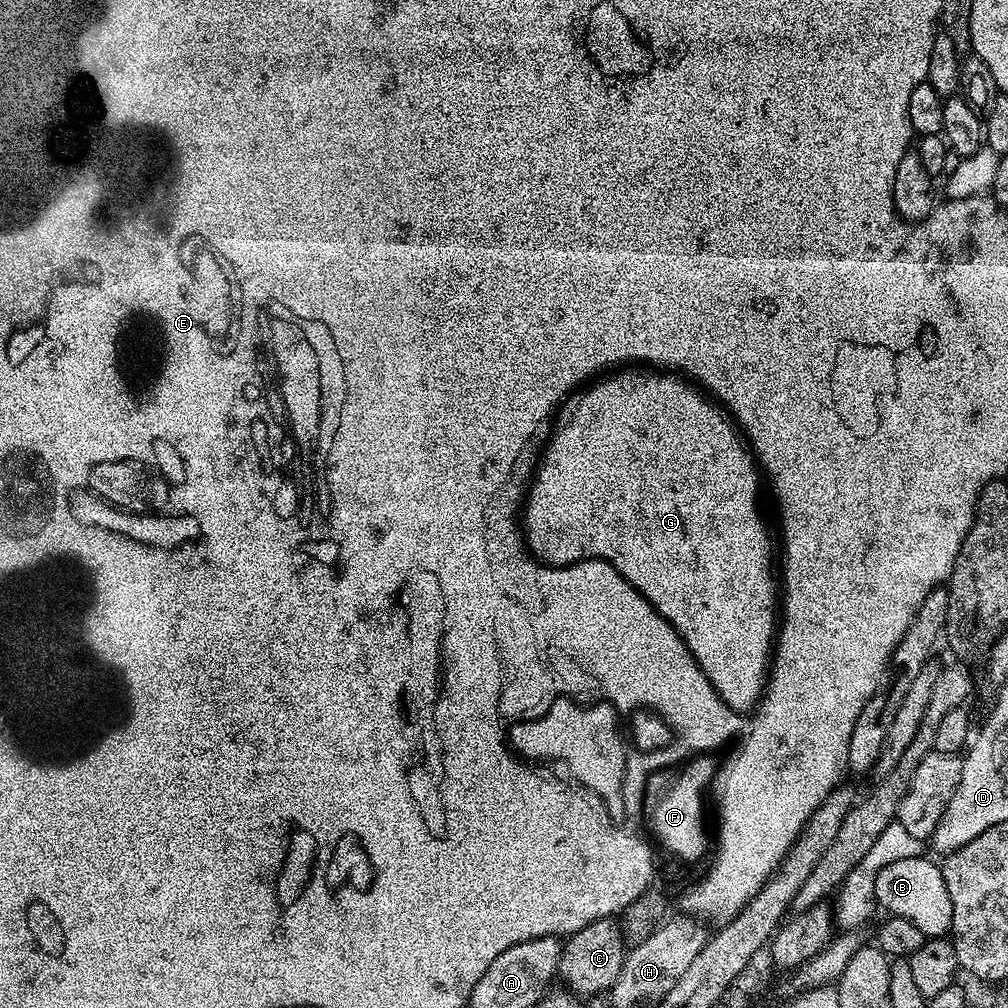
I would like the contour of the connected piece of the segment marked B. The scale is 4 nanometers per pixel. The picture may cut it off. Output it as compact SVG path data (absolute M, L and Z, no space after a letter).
M921 854L914 858L902 858L898 862L890 862L882 870L878 870L878 878L874 882L874 894L877 905L885 908L888 916L906 918L922 930L925 938L940 938L949 931L948 895L941 865L927 860Z

